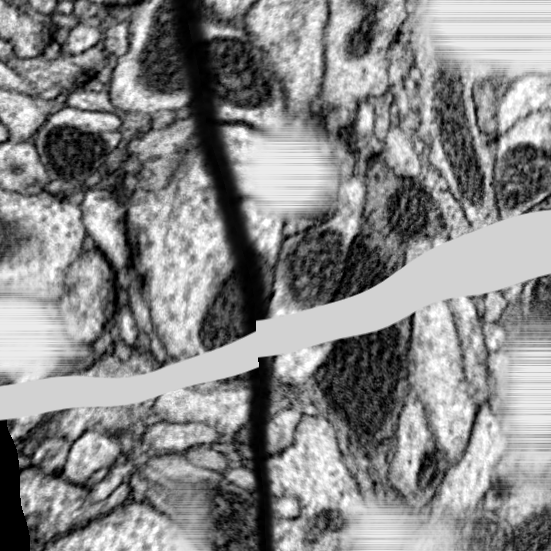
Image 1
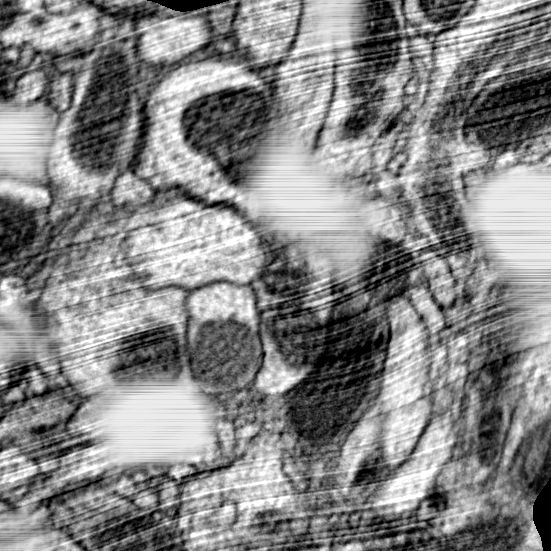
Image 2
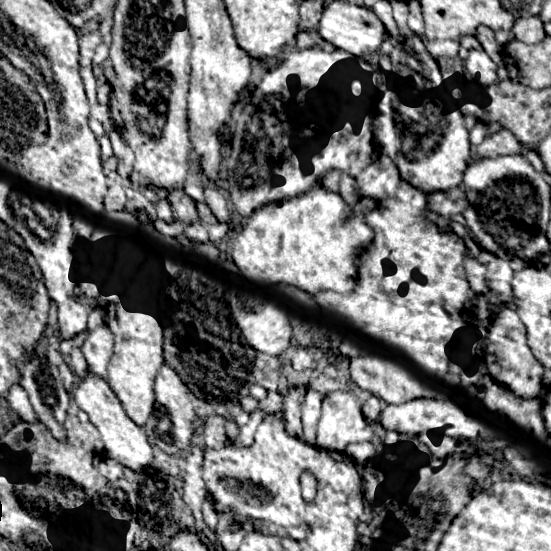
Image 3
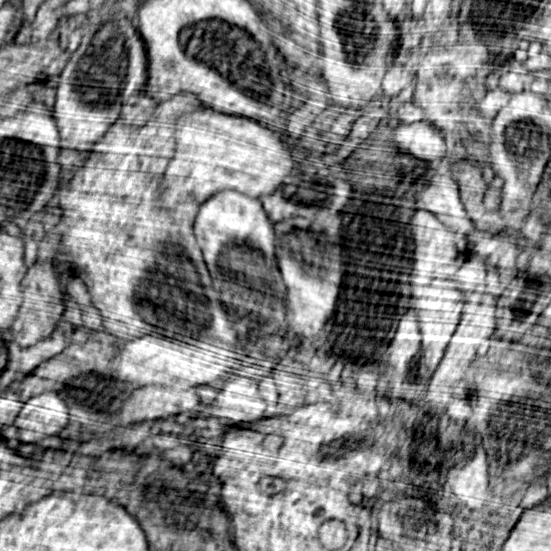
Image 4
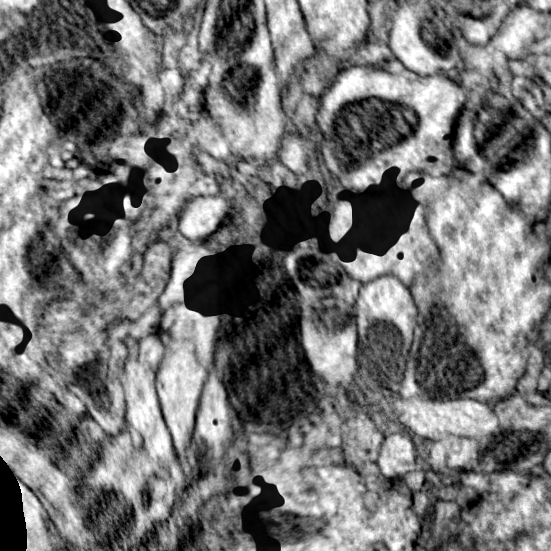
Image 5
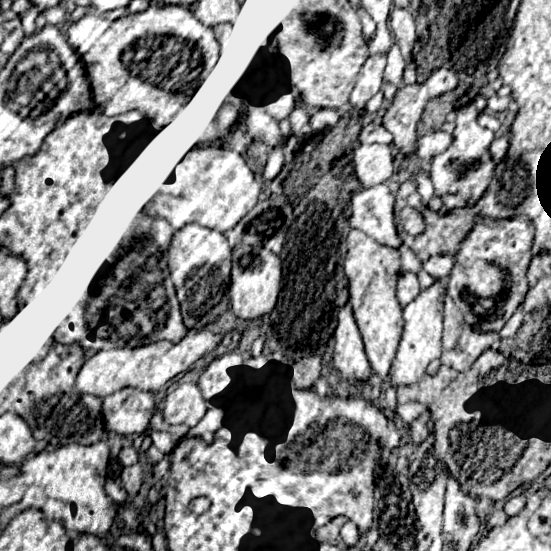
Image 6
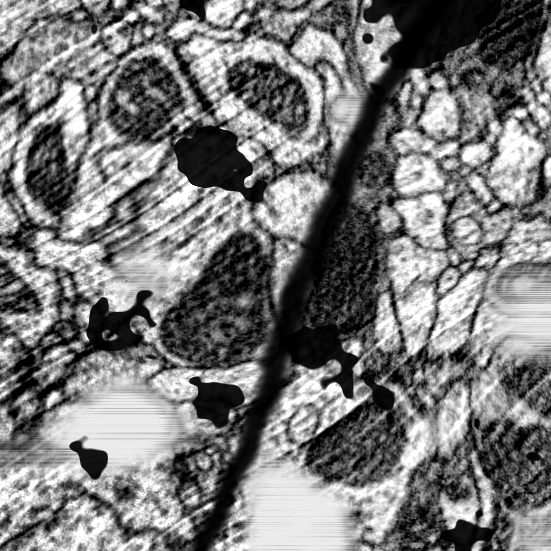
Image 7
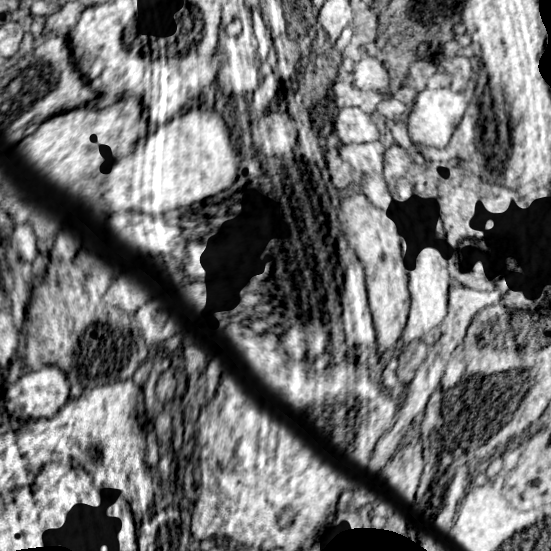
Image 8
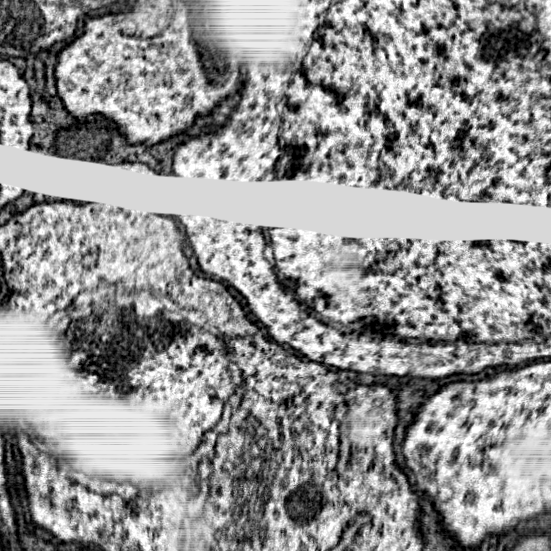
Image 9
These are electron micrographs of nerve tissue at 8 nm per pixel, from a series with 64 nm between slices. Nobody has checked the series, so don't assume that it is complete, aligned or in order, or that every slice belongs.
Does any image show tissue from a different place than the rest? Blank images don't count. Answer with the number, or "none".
9

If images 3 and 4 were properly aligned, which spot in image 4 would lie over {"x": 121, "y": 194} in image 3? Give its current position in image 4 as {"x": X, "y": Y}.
{"x": 401, "y": 109}

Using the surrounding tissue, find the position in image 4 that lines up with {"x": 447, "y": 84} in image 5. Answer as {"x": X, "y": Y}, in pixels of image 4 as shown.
{"x": 145, "y": 6}

